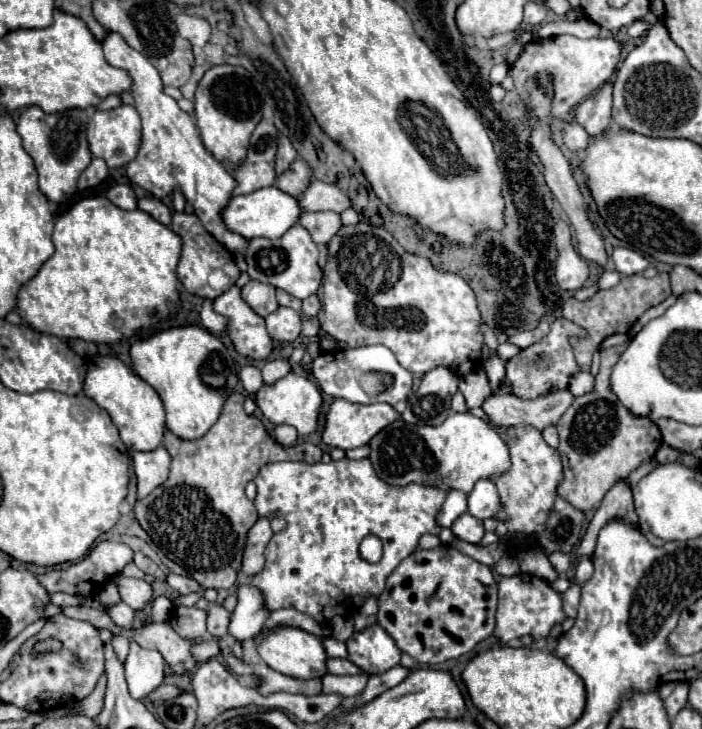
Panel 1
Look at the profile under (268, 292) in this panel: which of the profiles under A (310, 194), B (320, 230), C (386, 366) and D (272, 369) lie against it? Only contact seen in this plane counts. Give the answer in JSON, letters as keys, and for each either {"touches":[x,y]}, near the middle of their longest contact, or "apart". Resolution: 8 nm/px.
{"A":"apart","B":"apart","C":"apart","D":"apart"}

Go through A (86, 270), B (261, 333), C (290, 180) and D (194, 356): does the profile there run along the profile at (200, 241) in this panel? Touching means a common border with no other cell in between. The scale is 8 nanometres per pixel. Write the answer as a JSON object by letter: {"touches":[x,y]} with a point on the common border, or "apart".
{"A":{"touches":[179,256]},"B":{"touches":[224,291]},"C":"apart","D":"apart"}

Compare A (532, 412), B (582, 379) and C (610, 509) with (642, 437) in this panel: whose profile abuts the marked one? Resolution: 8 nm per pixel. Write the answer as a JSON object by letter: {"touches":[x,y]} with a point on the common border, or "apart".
{"A":{"touches":[565,410]},"B":{"touches":[587,392]},"C":{"touches":[608,490]}}

